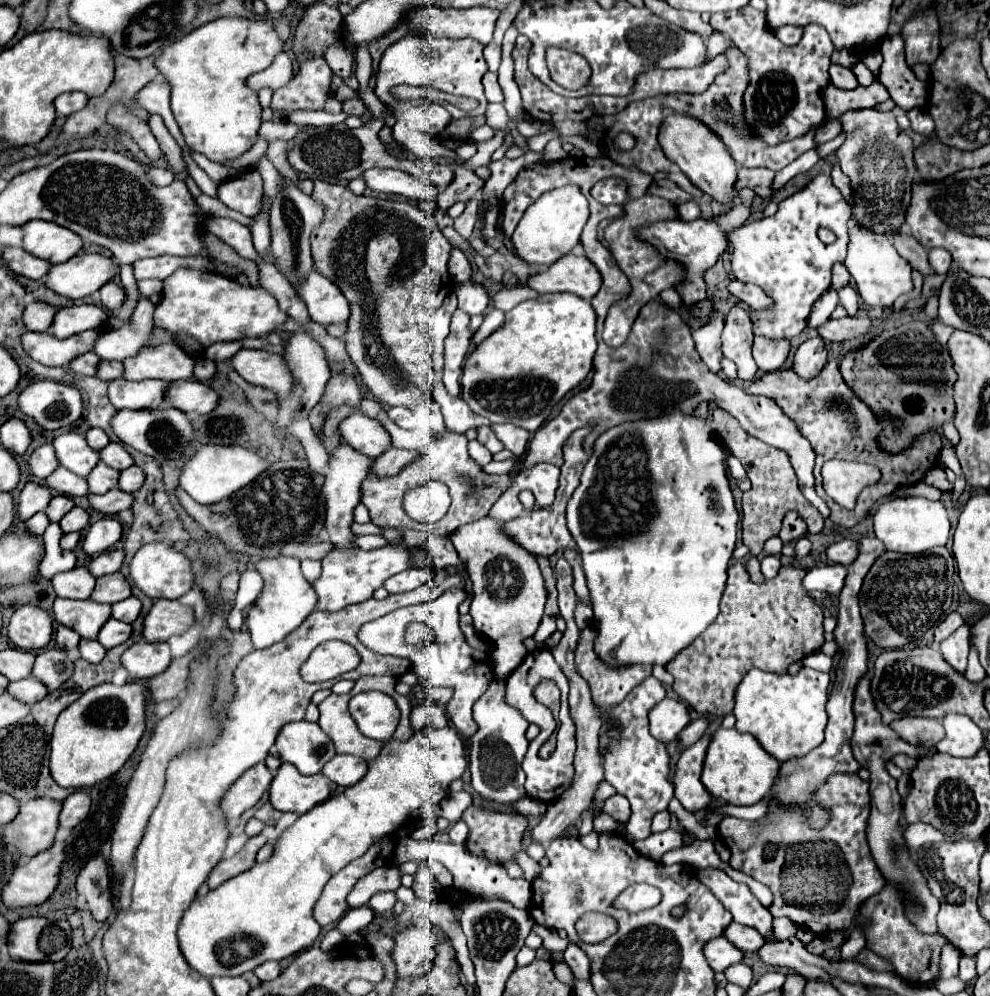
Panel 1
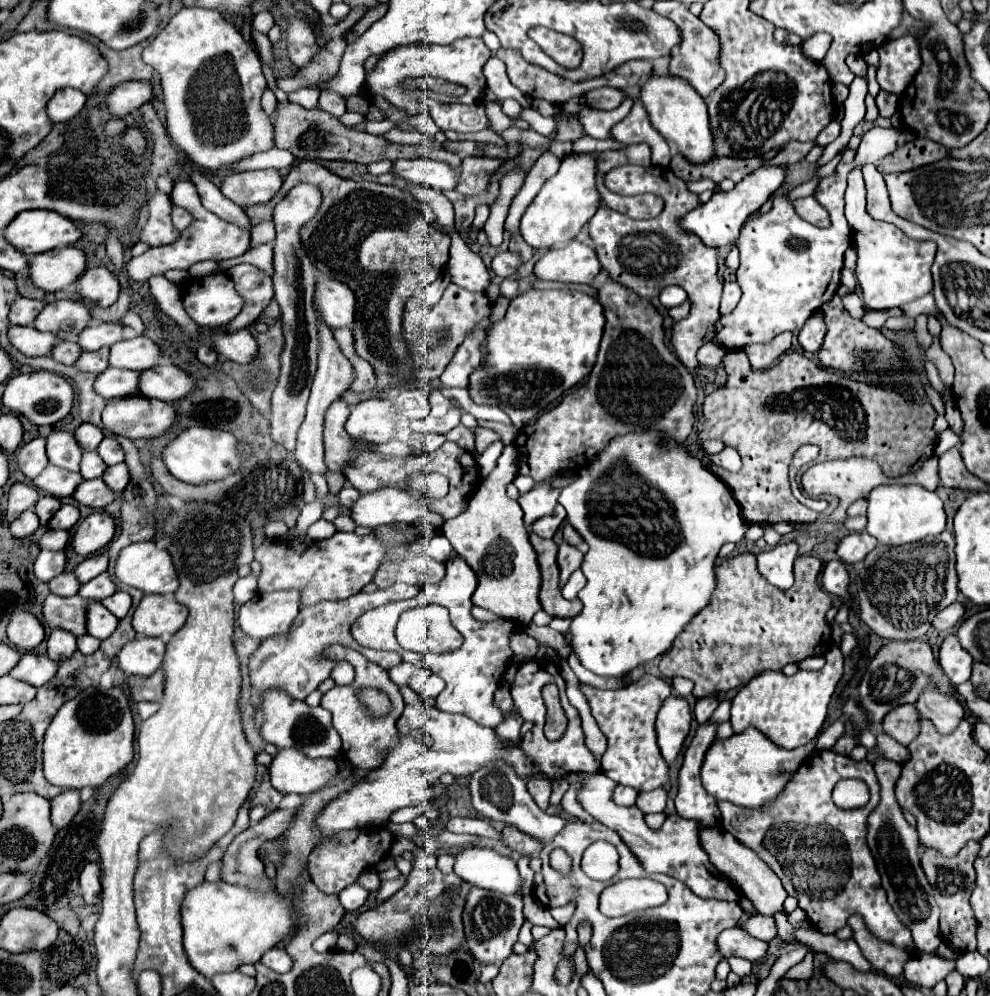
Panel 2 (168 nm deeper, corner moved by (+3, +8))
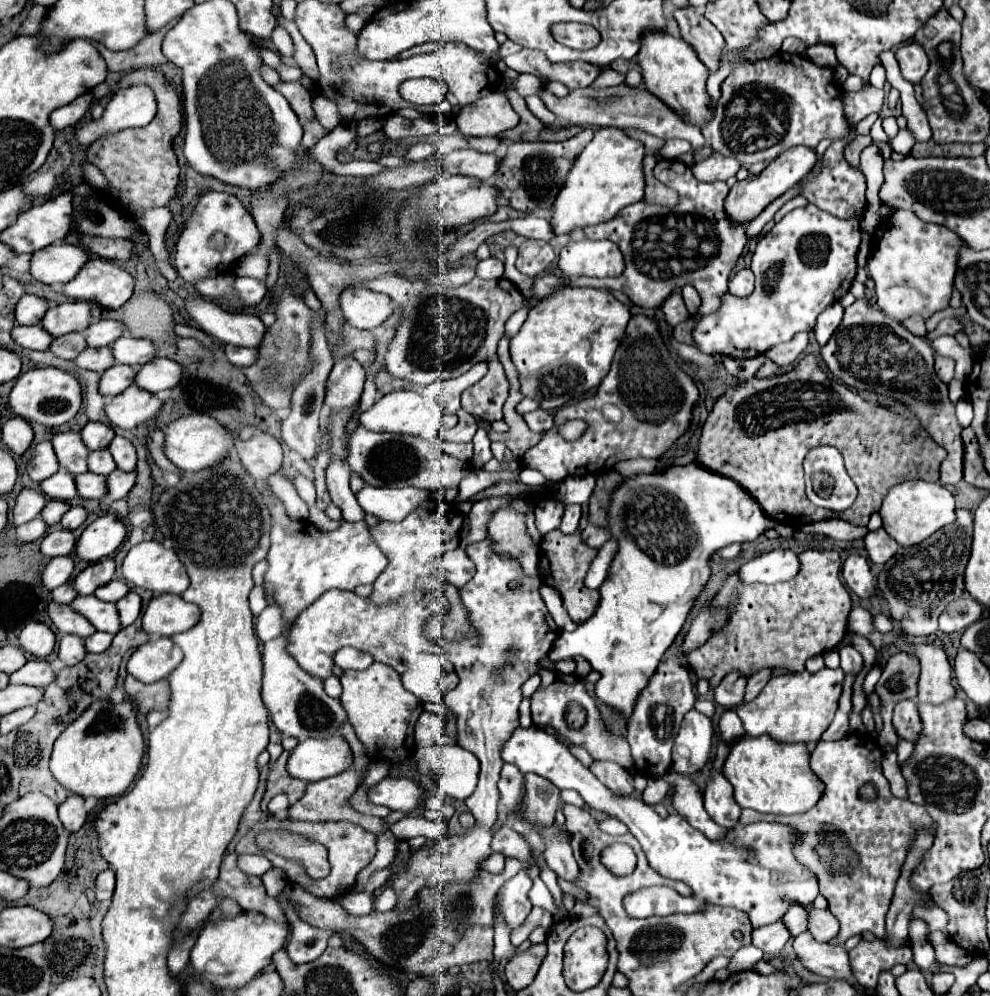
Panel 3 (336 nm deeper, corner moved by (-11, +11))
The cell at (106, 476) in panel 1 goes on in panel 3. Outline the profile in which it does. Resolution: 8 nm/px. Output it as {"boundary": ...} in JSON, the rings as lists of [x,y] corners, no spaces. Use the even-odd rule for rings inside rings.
{"boundary":[[[100,449],[100,451],[94,451],[88,455],[88,469],[92,473],[98,473],[98,475],[110,475],[110,471],[102,471],[102,469],[116,469],[116,463],[110,455],[108,449]]]}

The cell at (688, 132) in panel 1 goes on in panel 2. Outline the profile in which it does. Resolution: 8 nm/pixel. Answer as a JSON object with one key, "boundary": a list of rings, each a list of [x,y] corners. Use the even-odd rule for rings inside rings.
{"boundary":[[[650,74],[642,86],[640,86],[640,100],[650,116],[652,126],[668,140],[678,144],[680,154],[684,154],[686,160],[694,164],[708,162],[714,154],[714,142],[712,142],[712,132],[710,132],[710,122],[708,122],[708,110],[704,98],[688,86],[682,78],[672,78],[672,74]]]}

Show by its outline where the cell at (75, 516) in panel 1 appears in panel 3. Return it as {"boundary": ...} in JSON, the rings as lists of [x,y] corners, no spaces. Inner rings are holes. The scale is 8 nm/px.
{"boundary":[[[80,505],[70,507],[70,509],[64,513],[64,517],[62,517],[62,521],[60,521],[60,527],[74,531],[74,529],[78,529],[78,527],[86,521],[86,515],[88,515],[88,511],[86,511],[84,507],[80,507]]]}

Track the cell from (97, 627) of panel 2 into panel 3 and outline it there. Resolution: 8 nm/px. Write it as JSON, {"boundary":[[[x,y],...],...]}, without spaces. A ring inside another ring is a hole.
{"boundary":[[[80,595],[70,605],[76,611],[80,611],[80,615],[84,615],[98,631],[106,631],[106,633],[116,635],[122,629],[120,615],[118,615],[118,609],[114,603],[100,601],[94,595]]]}

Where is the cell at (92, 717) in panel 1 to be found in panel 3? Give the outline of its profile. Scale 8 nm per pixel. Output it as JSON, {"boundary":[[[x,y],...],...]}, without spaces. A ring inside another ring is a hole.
{"boundary":[[[98,699],[60,733],[54,743],[50,771],[70,793],[106,799],[122,795],[128,789],[140,771],[142,757],[144,737],[132,703],[124,699],[114,705],[108,699]]]}

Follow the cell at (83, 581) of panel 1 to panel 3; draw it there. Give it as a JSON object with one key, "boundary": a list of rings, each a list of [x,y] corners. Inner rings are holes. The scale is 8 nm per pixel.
{"boundary":[[[64,583],[52,591],[52,597],[56,603],[72,603],[72,599],[78,597],[78,591],[74,589],[72,583]]]}

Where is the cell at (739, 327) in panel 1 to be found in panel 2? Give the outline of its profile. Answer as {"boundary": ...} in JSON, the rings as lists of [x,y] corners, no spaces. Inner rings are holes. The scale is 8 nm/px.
{"boundary":[[[726,282],[724,292],[722,292],[722,304],[720,304],[720,314],[728,314],[736,308],[740,300],[740,286],[736,282]]]}

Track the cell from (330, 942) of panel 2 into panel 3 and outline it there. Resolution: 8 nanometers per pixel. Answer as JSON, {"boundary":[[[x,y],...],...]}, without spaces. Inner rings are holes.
{"boundary":[[[279,903],[287,916],[292,933],[290,941],[286,945],[286,953],[294,963],[310,963],[316,957],[320,957],[328,945],[328,939],[332,937],[332,931],[324,931],[318,927],[312,927],[308,923],[302,923],[291,905]]]}

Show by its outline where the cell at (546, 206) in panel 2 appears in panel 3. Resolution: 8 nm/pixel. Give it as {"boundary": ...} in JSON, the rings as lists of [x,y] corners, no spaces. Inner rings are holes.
{"boundary":[[[604,127],[592,143],[576,157],[564,187],[554,199],[554,213],[550,225],[556,235],[566,235],[576,227],[598,225],[612,219],[622,207],[632,205],[644,197],[642,179],[642,157],[644,145],[624,135],[622,129]]]}

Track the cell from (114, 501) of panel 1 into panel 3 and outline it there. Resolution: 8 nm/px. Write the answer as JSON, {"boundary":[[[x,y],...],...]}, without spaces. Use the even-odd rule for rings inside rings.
{"boundary":[[[82,473],[76,477],[78,495],[84,499],[104,499],[106,497],[106,477],[94,473]]]}

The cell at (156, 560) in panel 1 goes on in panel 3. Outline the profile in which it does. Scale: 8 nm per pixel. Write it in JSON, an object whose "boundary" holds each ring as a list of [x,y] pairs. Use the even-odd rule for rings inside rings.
{"boundary":[[[158,541],[134,545],[122,563],[122,573],[128,583],[154,593],[182,595],[188,589],[186,567],[174,549],[166,549]]]}

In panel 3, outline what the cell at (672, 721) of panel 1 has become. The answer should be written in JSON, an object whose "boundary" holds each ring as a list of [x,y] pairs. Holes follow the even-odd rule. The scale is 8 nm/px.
{"boundary":[[[696,709],[688,711],[682,719],[676,743],[672,749],[672,769],[680,775],[692,775],[700,771],[710,757],[712,723]]]}

